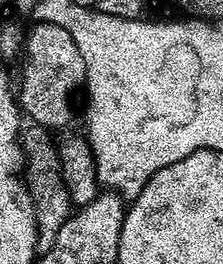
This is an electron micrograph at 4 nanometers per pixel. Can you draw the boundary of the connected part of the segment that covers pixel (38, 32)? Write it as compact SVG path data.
M49 21L33 24L22 43L22 77L17 88L16 101L21 112L33 124L54 131L64 126L72 117L70 97L87 82L86 63L73 36L64 27Z

